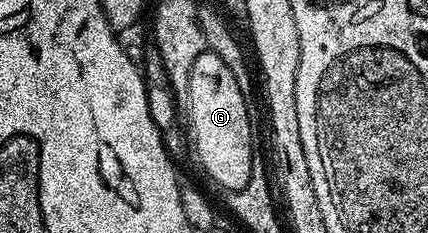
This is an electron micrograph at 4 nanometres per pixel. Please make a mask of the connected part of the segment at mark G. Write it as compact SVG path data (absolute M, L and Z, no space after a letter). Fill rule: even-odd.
M204 49L192 65L190 82L190 131L194 134L194 147L206 175L222 187L231 187L237 193L248 185L252 173L250 165L250 111L246 108L246 95L238 84L239 76L216 53Z

